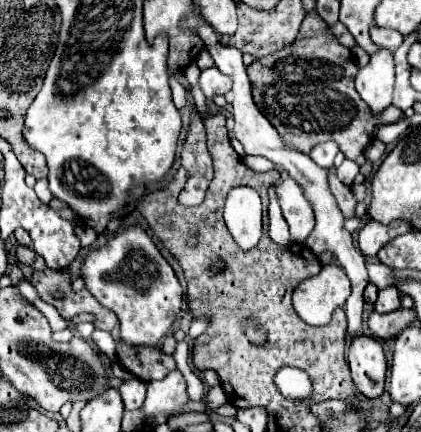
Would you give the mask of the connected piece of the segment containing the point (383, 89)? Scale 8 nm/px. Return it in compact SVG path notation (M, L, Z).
M380 49L370 55L370 63L358 71L354 77L356 91L368 103L370 111L380 117L380 113L392 105L394 89L394 57L392 51Z

